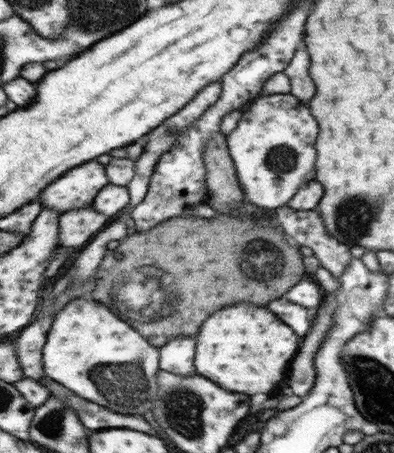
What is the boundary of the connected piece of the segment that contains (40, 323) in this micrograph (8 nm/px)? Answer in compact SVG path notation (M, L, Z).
M38 313L36 321L28 325L28 328L25 328L16 338L16 352L27 378L38 381L47 377L43 363L43 350L52 325L51 315L44 316Z

